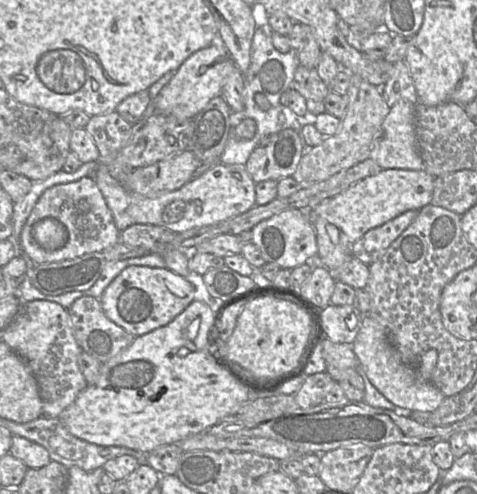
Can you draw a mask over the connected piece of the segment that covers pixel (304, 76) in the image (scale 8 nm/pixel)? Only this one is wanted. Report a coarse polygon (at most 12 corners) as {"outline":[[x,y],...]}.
{"outline":[[298,65],[290,88],[305,98],[310,113],[326,112],[331,90],[316,69]]}

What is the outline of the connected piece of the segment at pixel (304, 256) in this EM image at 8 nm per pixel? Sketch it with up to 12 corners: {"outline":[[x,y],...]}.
{"outline":[[289,209],[252,228],[266,263],[293,269],[318,253],[308,213]]}

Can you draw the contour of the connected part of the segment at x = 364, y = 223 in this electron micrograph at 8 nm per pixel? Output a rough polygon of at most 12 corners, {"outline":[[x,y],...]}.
{"outline":[[382,169],[314,210],[354,244],[432,199],[424,170]]}

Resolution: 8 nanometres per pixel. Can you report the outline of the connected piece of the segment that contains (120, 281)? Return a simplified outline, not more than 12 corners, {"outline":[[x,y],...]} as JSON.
{"outline":[[129,266],[105,289],[105,315],[134,337],[195,300],[167,268]]}

